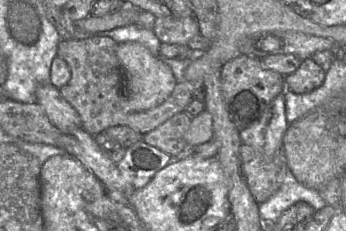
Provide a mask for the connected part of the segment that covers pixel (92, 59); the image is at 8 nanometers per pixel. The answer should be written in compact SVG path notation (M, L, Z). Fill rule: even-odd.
M105 36L61 39L58 44L57 55L68 64L71 71L69 82L59 91L80 116L82 128L93 137L112 126L127 126L144 135L185 111L192 100L193 85L179 81L171 95L159 106L140 112L123 110L124 77L116 55L117 45L117 42Z

